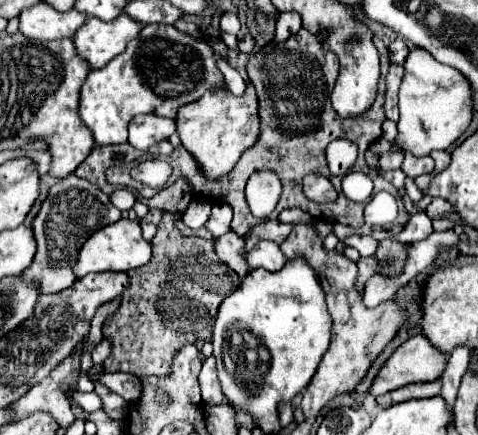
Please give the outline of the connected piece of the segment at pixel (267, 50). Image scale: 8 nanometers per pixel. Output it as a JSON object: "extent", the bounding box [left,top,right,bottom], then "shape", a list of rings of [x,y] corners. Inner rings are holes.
{"extent":[167,27,385,237],"shape":[[[301,27],[287,41],[283,41],[283,43],[271,41],[249,59],[247,75],[257,89],[261,131],[259,131],[259,139],[257,139],[255,147],[249,147],[243,153],[243,157],[235,163],[233,171],[229,171],[227,177],[203,179],[199,165],[195,163],[195,159],[191,159],[191,153],[183,145],[173,149],[173,153],[167,157],[167,161],[173,167],[171,183],[175,183],[177,179],[185,179],[193,187],[195,193],[231,205],[231,209],[233,209],[231,229],[241,237],[249,231],[251,225],[259,223],[259,219],[255,219],[251,215],[249,205],[247,205],[245,195],[243,195],[249,175],[259,171],[259,169],[275,171],[283,183],[283,193],[281,193],[281,199],[277,203],[277,211],[287,209],[287,207],[299,207],[299,209],[311,213],[315,219],[345,223],[351,227],[359,227],[365,223],[365,219],[363,219],[365,205],[351,203],[341,191],[341,181],[333,179],[333,175],[329,175],[329,169],[325,163],[325,149],[333,139],[349,139],[349,141],[357,143],[359,155],[355,161],[355,169],[369,175],[371,169],[367,167],[363,155],[365,155],[367,147],[377,137],[381,137],[381,125],[385,121],[385,111],[383,111],[385,91],[379,93],[375,105],[367,113],[363,113],[361,117],[355,117],[355,119],[339,117],[335,113],[335,109],[331,107],[331,89],[335,87],[335,81],[339,75],[337,55],[329,51],[329,47],[325,45],[325,39],[327,39],[325,31],[313,35],[311,31]],[[313,171],[323,173],[325,177],[331,179],[331,183],[335,185],[335,189],[339,193],[337,201],[343,201],[343,205],[339,205],[339,203],[337,205],[335,203],[313,203],[303,195],[301,181],[305,175],[309,175]]]}

